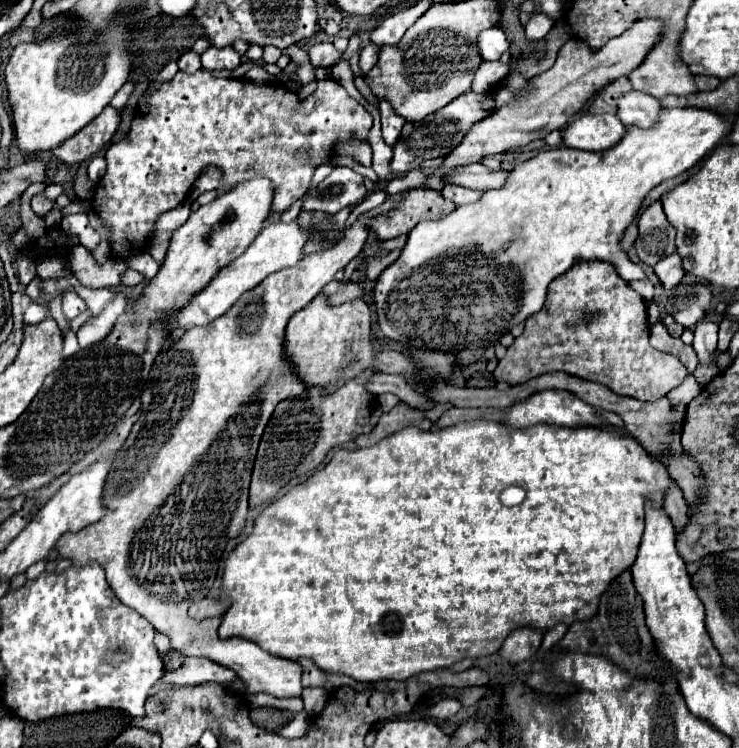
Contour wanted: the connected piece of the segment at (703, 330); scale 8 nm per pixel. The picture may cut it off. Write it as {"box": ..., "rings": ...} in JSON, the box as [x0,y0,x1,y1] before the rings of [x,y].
{"box":[693,321,719,363],"rings":[[[701,321],[695,325],[693,333],[695,333],[695,341],[693,341],[693,349],[699,355],[699,363],[707,363],[711,359],[711,355],[717,349],[717,331],[719,325],[711,323],[711,321]]]}

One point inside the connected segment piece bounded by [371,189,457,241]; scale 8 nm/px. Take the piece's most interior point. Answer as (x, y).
(420, 204)

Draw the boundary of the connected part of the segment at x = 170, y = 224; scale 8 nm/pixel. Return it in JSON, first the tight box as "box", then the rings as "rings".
{"box":[155,203,191,231],"rings":[[[181,203],[177,209],[161,215],[161,219],[155,225],[155,231],[175,231],[175,229],[179,229],[187,221],[189,213],[191,213],[189,203]]]}

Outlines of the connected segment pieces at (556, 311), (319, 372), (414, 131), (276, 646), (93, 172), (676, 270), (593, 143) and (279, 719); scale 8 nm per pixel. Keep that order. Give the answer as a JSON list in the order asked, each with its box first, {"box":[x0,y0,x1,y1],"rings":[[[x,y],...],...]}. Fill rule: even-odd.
[{"box":[495,261,689,401],"rings":[[[583,261],[573,265],[565,275],[557,277],[547,291],[545,307],[525,321],[525,331],[507,349],[507,355],[495,369],[495,379],[509,385],[525,383],[533,377],[551,371],[563,371],[567,375],[603,383],[615,393],[629,395],[641,401],[655,401],[665,397],[673,387],[681,385],[689,371],[683,363],[669,353],[655,351],[649,345],[647,307],[639,293],[635,293],[627,281],[623,281],[609,261]]]},{"box":[285,295,415,393],"rings":[[[317,295],[305,309],[295,313],[285,329],[285,357],[291,361],[295,375],[305,387],[321,387],[327,393],[337,391],[347,381],[359,377],[367,369],[383,373],[415,375],[413,361],[399,351],[375,349],[371,343],[371,311],[363,299],[353,299],[339,307],[327,305],[323,295]]]},{"box":[391,93,495,173],"rings":[[[465,93],[461,97],[457,97],[455,101],[451,101],[449,105],[445,105],[443,109],[431,113],[429,117],[425,117],[419,123],[405,123],[405,129],[401,131],[401,137],[397,141],[397,145],[393,147],[393,161],[391,161],[391,171],[393,173],[407,173],[411,169],[417,169],[423,161],[427,159],[435,159],[435,157],[447,157],[465,137],[465,133],[471,129],[471,125],[483,121],[485,117],[489,117],[493,113],[495,105],[495,97],[491,93]]]},{"box":[219,421,671,683],"rings":[[[473,421],[437,431],[407,427],[373,447],[355,451],[341,449],[321,471],[295,485],[285,497],[267,505],[259,513],[253,533],[227,557],[221,599],[231,597],[231,609],[223,615],[219,637],[249,639],[271,655],[285,659],[297,661],[307,657],[313,659],[321,671],[345,673],[361,683],[373,683],[379,679],[405,681],[423,671],[449,667],[465,657],[493,655],[501,649],[505,637],[519,627],[547,631],[557,623],[571,625],[575,621],[591,619],[611,581],[635,563],[643,533],[645,501],[651,499],[657,509],[663,509],[663,499],[671,483],[665,465],[651,459],[635,439],[627,435],[623,437],[613,427],[605,429],[597,425],[573,429],[557,425],[507,429],[495,421]]]},{"box":[89,155,107,183],"rings":[[[101,155],[93,157],[91,163],[89,163],[89,179],[97,183],[97,181],[105,175],[105,169],[107,169],[107,161],[105,161],[105,157],[101,157]]]},{"box":[653,253,685,291],"rings":[[[673,253],[673,255],[665,257],[665,259],[659,261],[653,269],[655,269],[655,275],[659,277],[661,287],[663,287],[665,291],[677,287],[677,285],[681,283],[683,275],[685,275],[685,271],[683,271],[683,267],[681,267],[681,257],[679,257],[679,253]]]},{"box":[563,113,627,151],"rings":[[[583,113],[567,129],[563,129],[563,143],[583,151],[605,151],[615,147],[625,131],[627,127],[617,115]]]},{"box":[251,707,293,731],"rings":[[[261,707],[261,709],[253,709],[253,711],[251,711],[251,719],[253,719],[257,725],[263,725],[263,727],[269,729],[269,731],[277,731],[279,727],[283,727],[287,721],[293,719],[293,713],[281,711],[281,709]]]}]

